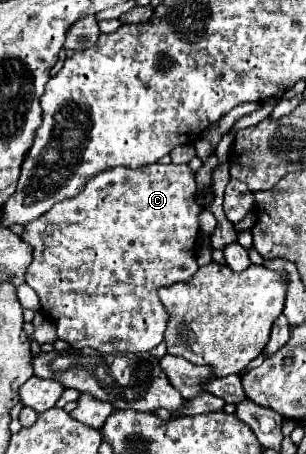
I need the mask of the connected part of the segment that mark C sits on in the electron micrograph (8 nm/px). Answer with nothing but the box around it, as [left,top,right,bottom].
[22,164,202,352]

